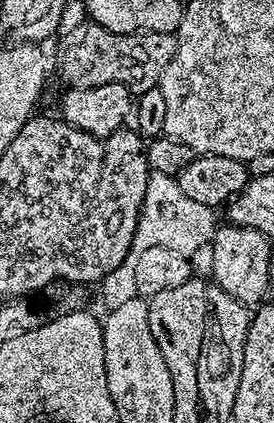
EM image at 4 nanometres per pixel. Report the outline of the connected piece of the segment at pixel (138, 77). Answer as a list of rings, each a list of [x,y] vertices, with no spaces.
[[[86,21],[72,28],[65,39],[65,48],[61,51],[61,71],[70,79],[70,84],[78,87],[98,87],[118,83],[134,96],[141,95],[147,89],[158,86],[165,66],[175,57],[177,37],[173,33],[155,33],[147,31],[139,35],[120,35],[103,29],[103,25]]]

